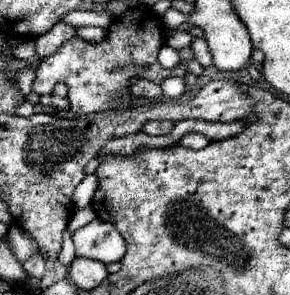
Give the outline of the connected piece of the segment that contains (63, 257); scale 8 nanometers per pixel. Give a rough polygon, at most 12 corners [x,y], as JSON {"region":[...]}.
{"region":[[66,239],[54,261],[68,267],[74,261],[74,243]]}

